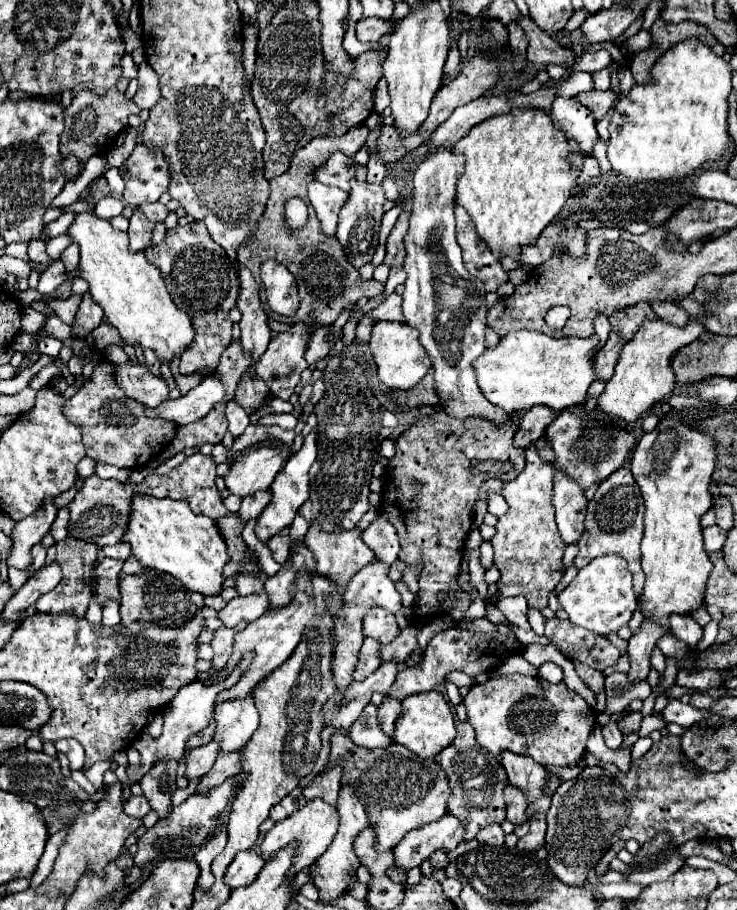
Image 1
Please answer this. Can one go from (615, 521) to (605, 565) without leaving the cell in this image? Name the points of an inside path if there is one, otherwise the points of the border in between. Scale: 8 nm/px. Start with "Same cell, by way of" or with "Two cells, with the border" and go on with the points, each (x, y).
Two cells, with the border (578, 570), (587, 566), (594, 558), (608, 554), (617, 554), (627, 562), (629, 571), (633, 576), (633, 589), (638, 596)

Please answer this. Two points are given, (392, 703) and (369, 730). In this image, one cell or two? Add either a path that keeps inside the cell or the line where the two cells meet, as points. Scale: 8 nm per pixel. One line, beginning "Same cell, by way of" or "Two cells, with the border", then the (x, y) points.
Two cells, with the border (377, 707), (377, 721), (379, 722), (380, 728), (382, 728), (382, 730), (386, 734), (388, 734), (388, 736), (393, 737)

